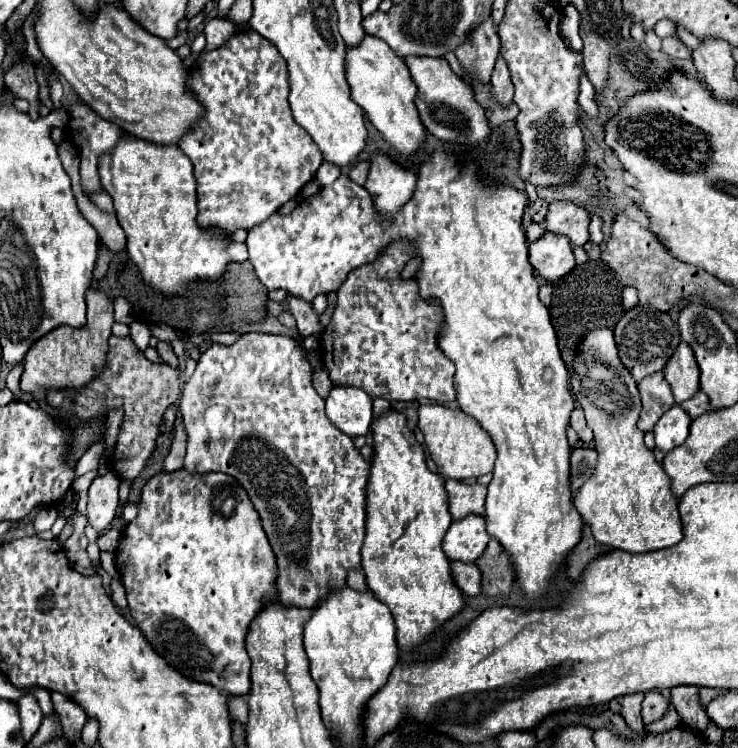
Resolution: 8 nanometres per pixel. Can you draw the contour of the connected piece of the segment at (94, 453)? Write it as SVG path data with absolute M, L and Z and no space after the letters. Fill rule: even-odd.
M95 442L95 444L81 456L81 460L77 462L77 466L75 466L75 478L83 476L85 472L95 472L95 470L99 468L99 458L101 458L103 450L105 450L103 442Z

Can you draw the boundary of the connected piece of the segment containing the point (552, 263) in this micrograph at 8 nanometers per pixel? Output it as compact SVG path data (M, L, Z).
M551 232L529 244L529 260L545 282L557 282L577 266L569 238Z

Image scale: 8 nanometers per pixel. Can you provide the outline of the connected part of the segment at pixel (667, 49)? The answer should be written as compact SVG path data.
M665 38L661 50L671 58L691 58L691 50L685 48L681 42L677 42L675 38Z

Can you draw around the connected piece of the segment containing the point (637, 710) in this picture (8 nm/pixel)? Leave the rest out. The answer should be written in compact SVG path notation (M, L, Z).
M639 692L639 694L627 694L627 696L623 696L621 704L623 704L621 714L623 714L625 722L627 722L633 730L641 730L641 728L643 728L643 720L641 720L643 694L641 694L641 692Z

